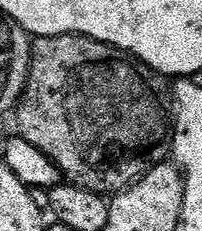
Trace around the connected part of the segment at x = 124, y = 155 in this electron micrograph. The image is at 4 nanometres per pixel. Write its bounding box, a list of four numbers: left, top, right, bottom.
[16,36,172,194]

